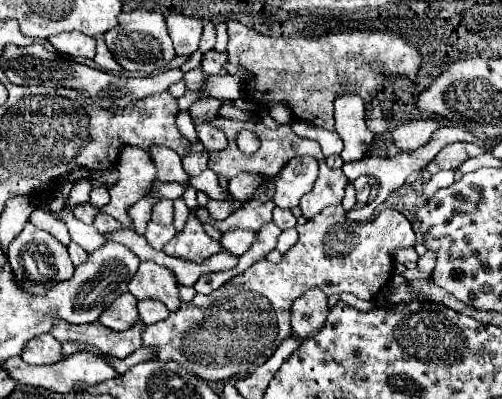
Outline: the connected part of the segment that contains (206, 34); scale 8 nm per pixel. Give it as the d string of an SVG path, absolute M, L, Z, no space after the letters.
M205 20L203 22L203 36L201 36L201 42L199 42L199 50L201 52L207 52L211 50L215 44L215 28L213 28L213 22L211 20Z

